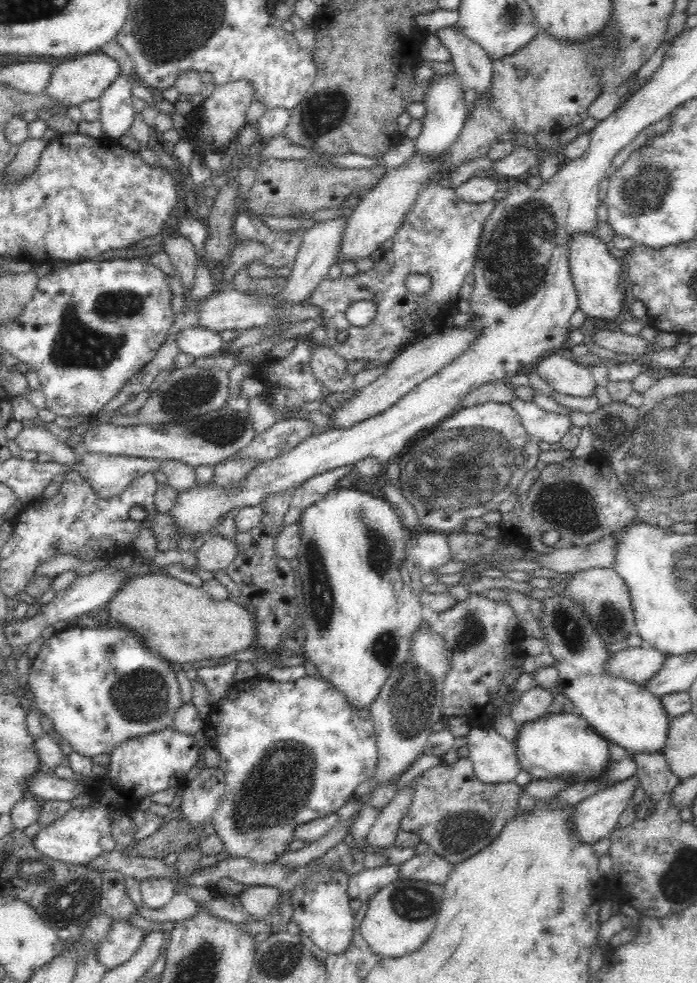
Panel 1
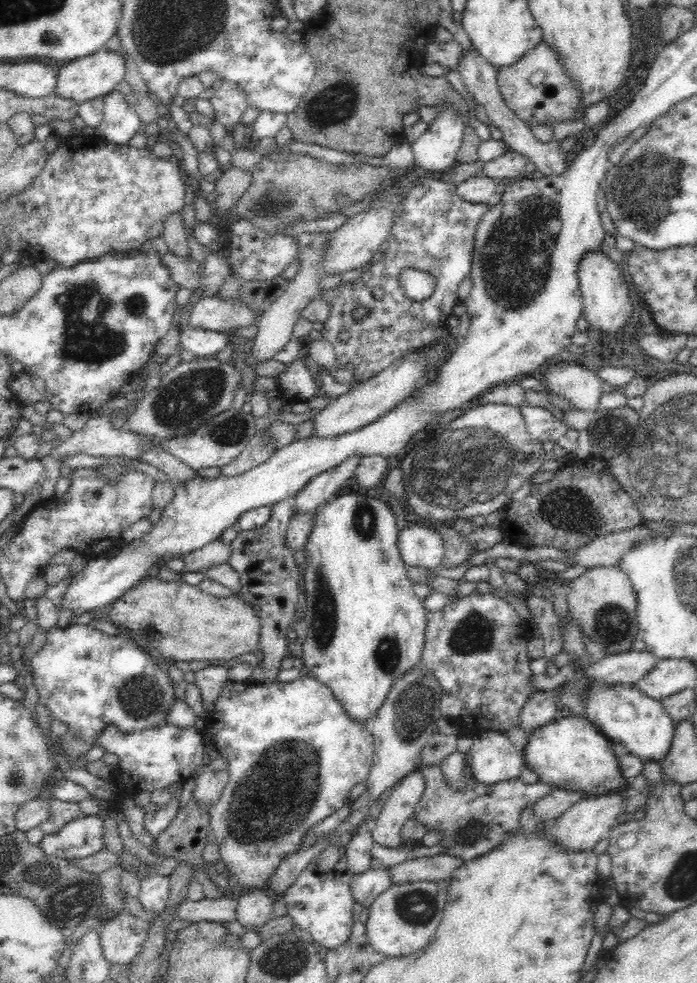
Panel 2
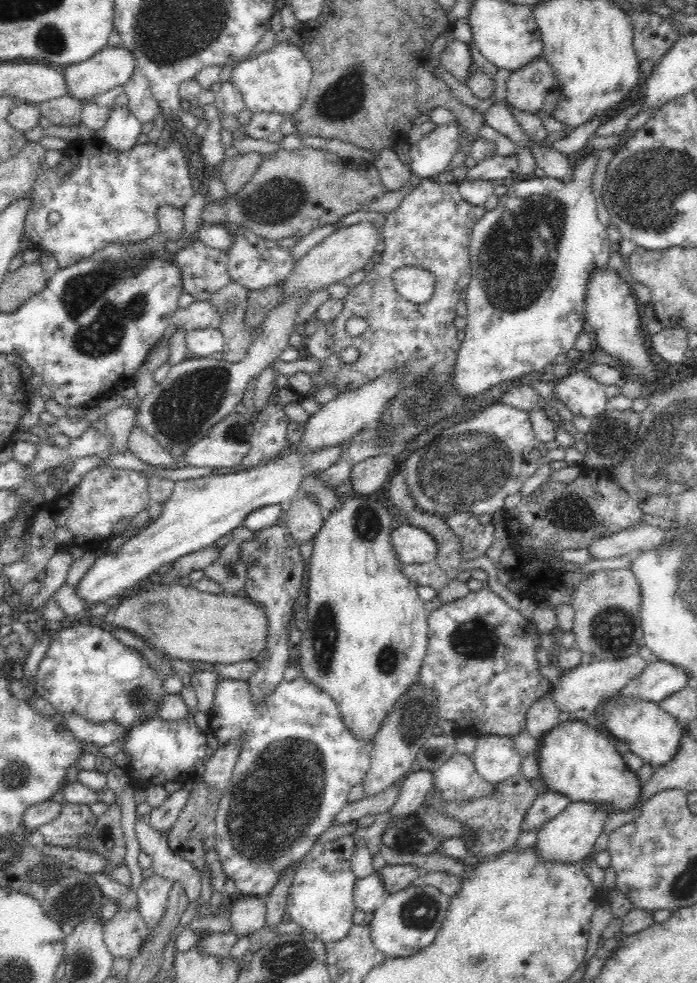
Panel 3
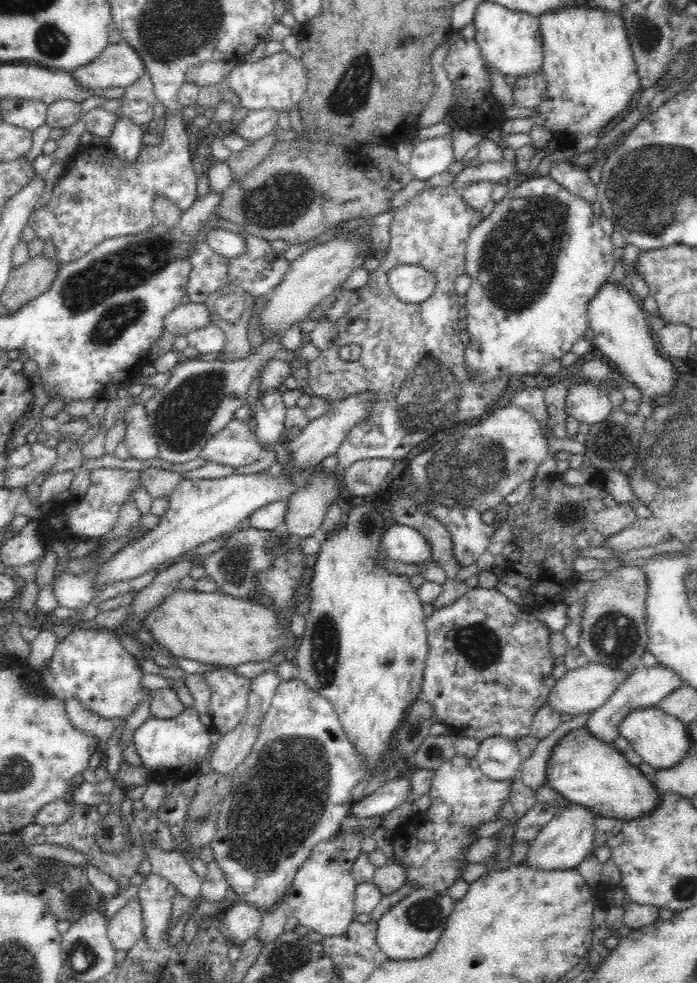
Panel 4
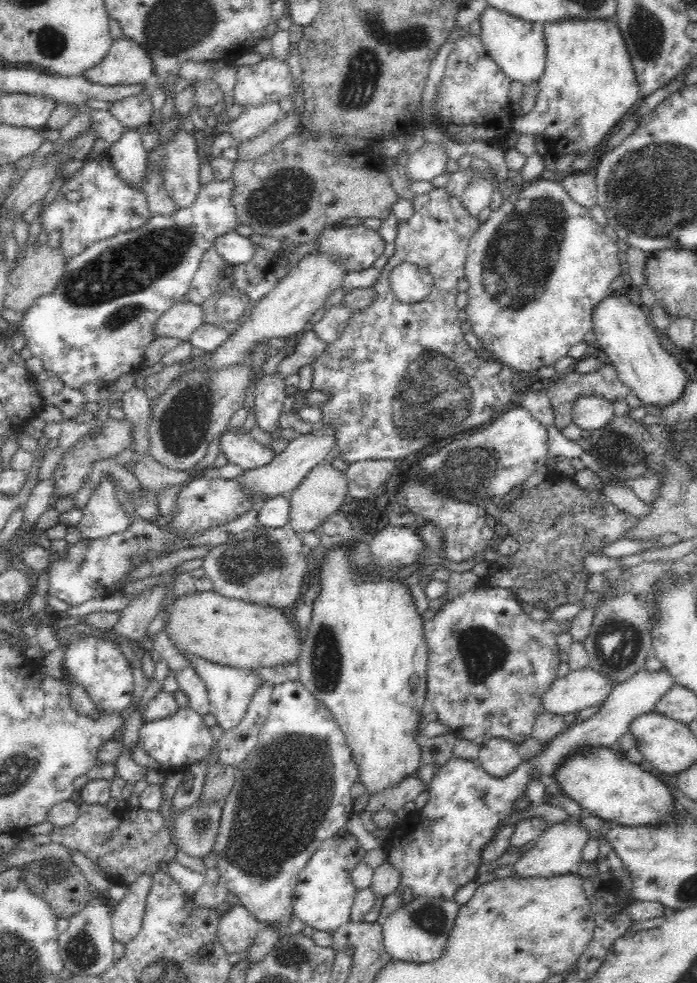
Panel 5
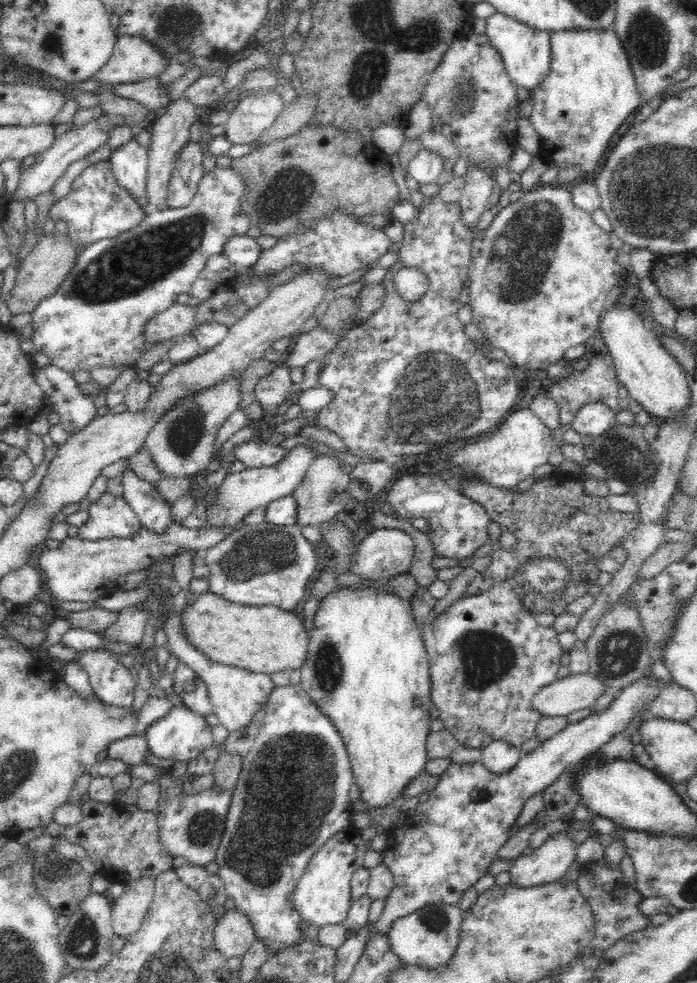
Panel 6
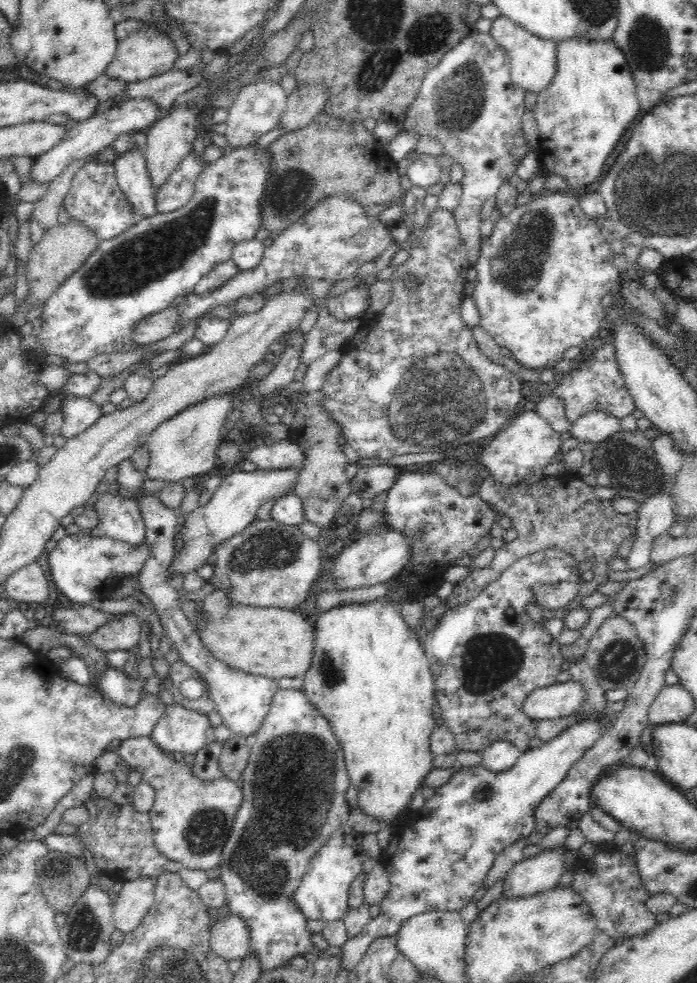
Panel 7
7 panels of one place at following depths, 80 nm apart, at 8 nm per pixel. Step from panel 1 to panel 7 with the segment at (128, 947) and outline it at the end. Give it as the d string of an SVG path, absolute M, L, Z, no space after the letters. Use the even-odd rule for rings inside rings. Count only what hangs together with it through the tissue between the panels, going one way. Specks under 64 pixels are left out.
M144 877L124 883L122 890L113 897L115 930L125 935L138 928L155 900L156 884L157 878Z

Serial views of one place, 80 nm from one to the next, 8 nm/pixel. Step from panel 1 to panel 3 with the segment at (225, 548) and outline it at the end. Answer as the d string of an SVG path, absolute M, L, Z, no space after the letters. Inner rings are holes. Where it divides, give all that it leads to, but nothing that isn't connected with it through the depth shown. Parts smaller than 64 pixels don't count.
M212 544L196 552L181 556L173 562L171 569L164 576L156 576L155 580L163 586L178 583L178 578L187 576L193 570L203 570L220 554L220 547Z

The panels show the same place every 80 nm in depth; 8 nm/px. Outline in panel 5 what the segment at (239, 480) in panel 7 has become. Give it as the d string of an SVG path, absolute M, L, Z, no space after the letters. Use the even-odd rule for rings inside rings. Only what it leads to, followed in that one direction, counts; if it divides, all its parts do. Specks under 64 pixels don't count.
M316 424L310 432L297 435L296 438L290 439L286 448L275 456L265 466L256 469L249 469L240 476L240 483L253 494L259 496L289 496L301 483L302 480L322 461L330 457L330 452L337 446L337 436L335 426L331 424Z

